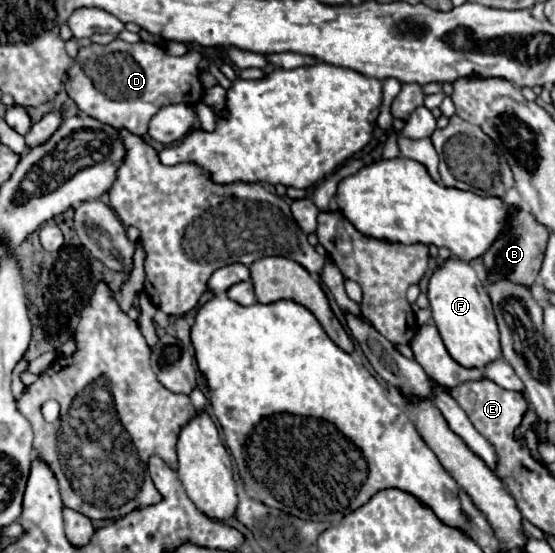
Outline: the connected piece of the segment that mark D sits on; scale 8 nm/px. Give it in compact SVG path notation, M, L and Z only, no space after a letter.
M120 38L110 42L108 46L100 44L90 44L88 48L80 48L74 66L68 70L68 82L66 82L66 92L68 96L76 102L80 112L108 124L114 128L128 128L132 134L144 136L150 118L168 104L176 102L186 102L186 104L196 104L202 98L202 84L200 84L200 70L198 64L202 60L202 54L198 50L192 50L184 56L170 56L166 54L164 48L150 44L150 42L138 42L138 44L128 44Z

